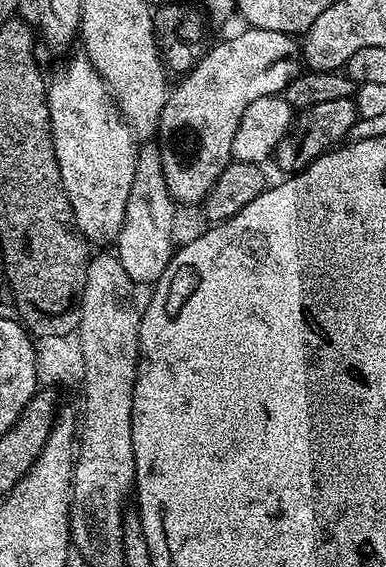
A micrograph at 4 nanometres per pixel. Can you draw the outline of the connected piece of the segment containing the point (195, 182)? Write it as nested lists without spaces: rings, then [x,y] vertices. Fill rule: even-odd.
[[[245,28],[242,34],[206,49],[196,66],[178,81],[181,83],[168,91],[155,131],[155,145],[161,152],[163,176],[170,194],[178,203],[204,203],[207,192],[211,192],[211,184],[219,180],[219,172],[223,172],[233,158],[231,140],[235,138],[235,128],[239,126],[243,112],[247,112],[247,104],[255,104],[255,100],[260,98],[280,95],[289,81],[302,70],[303,59],[298,39],[283,32]]]

